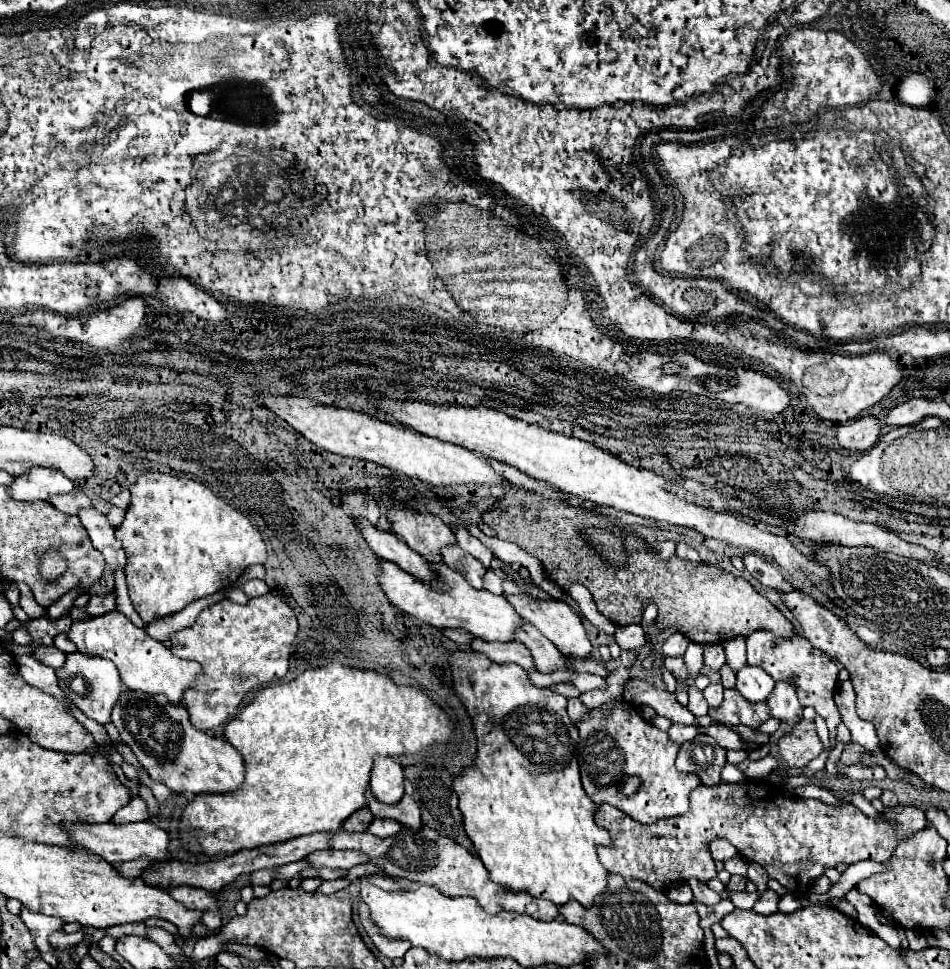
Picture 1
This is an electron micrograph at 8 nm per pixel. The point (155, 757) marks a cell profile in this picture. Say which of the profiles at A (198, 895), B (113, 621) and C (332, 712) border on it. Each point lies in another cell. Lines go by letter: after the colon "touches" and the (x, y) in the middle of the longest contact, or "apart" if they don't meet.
A: apart
B: touches (153, 694)
C: touches (244, 771)

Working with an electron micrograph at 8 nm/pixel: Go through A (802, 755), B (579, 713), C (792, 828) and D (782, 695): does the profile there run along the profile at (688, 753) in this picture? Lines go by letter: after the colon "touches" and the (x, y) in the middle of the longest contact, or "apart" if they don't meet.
A: apart
B: apart
C: touches (711, 785)
D: apart

